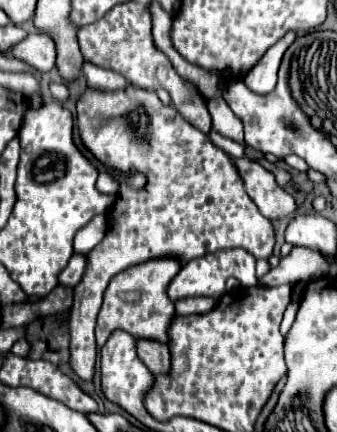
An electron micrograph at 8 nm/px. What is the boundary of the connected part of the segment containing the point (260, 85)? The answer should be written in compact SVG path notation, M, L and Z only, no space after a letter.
M288 31L288 35L284 35L284 39L280 39L280 43L272 45L264 59L260 59L260 63L256 63L256 67L252 67L252 71L248 71L248 75L244 77L244 83L256 91L256 93L270 93L272 87L276 85L276 73L278 73L278 67L280 67L280 61L282 61L282 55L286 51L286 47L292 45L292 41L296 39L296 33L294 31Z

